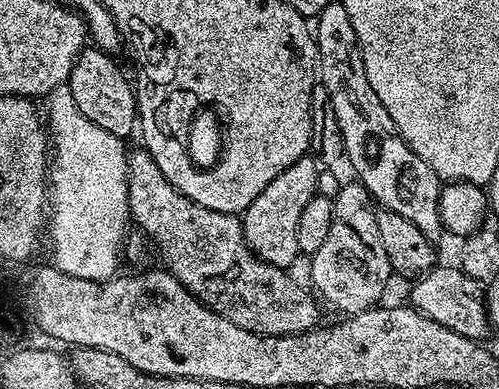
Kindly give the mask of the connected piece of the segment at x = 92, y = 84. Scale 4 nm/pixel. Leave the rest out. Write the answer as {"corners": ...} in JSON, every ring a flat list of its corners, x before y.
{"corners":[[94,44,85,45,78,60,74,60,74,68,66,84,74,96,74,104,78,104,78,112,82,112,86,120,94,120,98,128,106,128,106,132,128,140,138,130,136,91,133,79,129,75,127,78,123,68,112,58,115,57,109,51,100,50]]}

